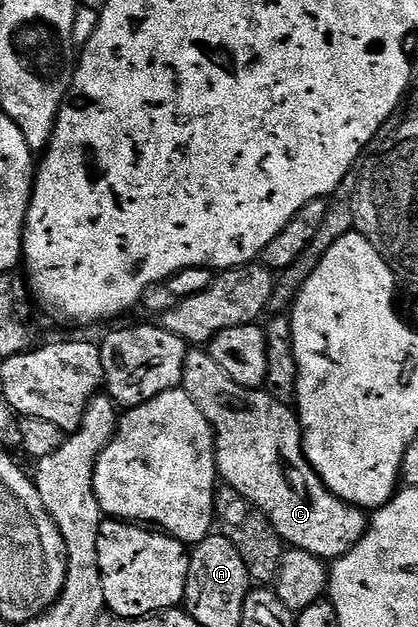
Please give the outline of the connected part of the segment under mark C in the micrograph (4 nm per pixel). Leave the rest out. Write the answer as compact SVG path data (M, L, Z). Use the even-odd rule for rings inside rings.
M206 350L187 351L180 387L190 395L192 402L196 402L196 406L200 406L200 414L208 418L214 431L214 457L218 475L225 487L244 494L248 502L264 510L272 526L276 526L282 541L290 548L299 548L321 560L333 562L348 554L348 550L360 542L366 533L367 513L352 504L345 504L336 498L336 494L332 494L332 490L328 490L328 486L324 486L308 462L306 451L302 449L302 425L298 423L295 409L291 405L276 402L276 398L269 396L265 390L245 388L232 382L232 378L228 378L228 374L224 374L224 370L212 362Z

